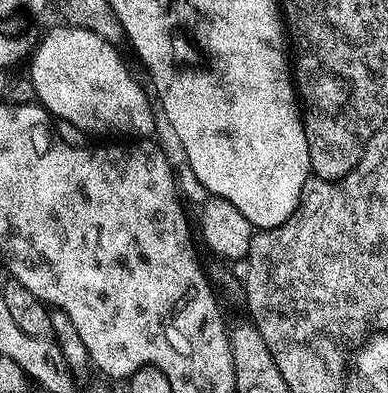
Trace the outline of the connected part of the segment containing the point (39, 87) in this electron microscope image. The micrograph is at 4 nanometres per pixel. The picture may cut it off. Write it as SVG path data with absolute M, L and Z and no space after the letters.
M58 24L38 39L29 59L29 77L35 97L52 119L77 124L89 136L120 134L120 139L147 136L155 126L151 102L119 59L114 45L79 27Z

